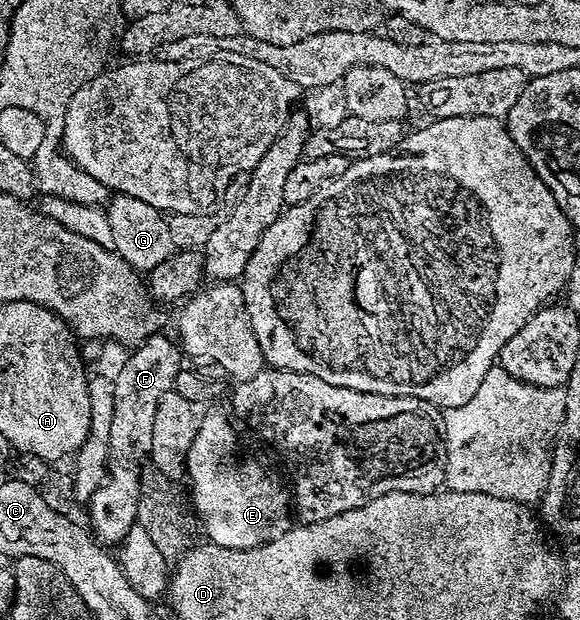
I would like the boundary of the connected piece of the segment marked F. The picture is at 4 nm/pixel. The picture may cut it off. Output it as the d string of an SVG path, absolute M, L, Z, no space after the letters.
M165 332L153 334L130 353L133 355L122 364L121 371L113 378L115 412L111 415L107 481L89 497L87 503L88 525L97 541L102 544L121 544L135 529L141 471L151 452L155 412L159 408L159 400L163 400L167 392L174 390L175 378L183 368L183 351L170 338Z

